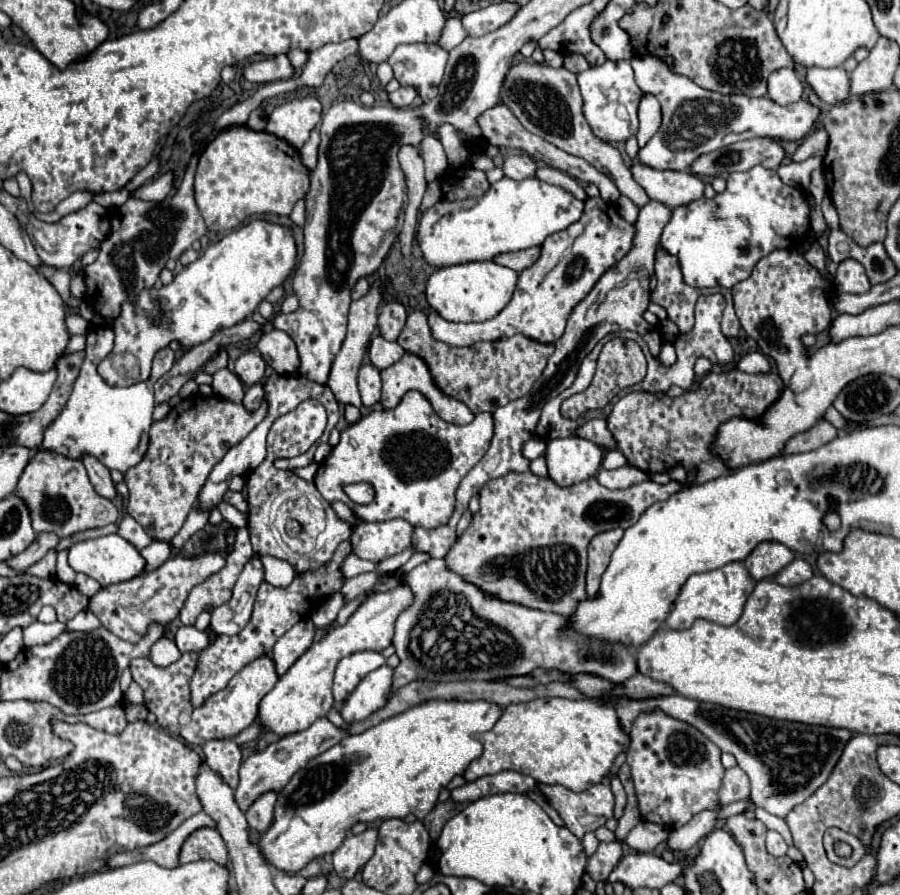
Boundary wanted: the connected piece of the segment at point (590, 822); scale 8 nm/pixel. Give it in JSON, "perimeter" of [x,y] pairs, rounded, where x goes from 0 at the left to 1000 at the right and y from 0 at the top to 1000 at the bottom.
{"perimeter":[[[598,875],[598,884],[620,906],[627,922],[647,937],[649,931],[669,924],[682,906],[682,888],[678,879],[664,875],[647,886],[638,886],[624,877]]]}

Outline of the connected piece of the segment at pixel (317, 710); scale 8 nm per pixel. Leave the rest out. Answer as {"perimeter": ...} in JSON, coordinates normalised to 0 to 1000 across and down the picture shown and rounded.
{"perimeter":[[[444,651],[436,660],[409,667],[398,678],[398,683],[387,692],[384,698],[371,701],[356,716],[347,718],[347,723],[309,759],[307,768],[291,779],[287,788],[289,810],[309,823],[316,823],[316,821],[338,817],[351,803],[362,801],[362,797],[371,788],[369,756],[371,756],[373,741],[382,732],[391,732],[396,727],[424,727],[427,723],[436,721],[436,705],[438,705],[440,687],[449,683],[453,674],[458,674],[458,660],[453,660],[453,656]]]}

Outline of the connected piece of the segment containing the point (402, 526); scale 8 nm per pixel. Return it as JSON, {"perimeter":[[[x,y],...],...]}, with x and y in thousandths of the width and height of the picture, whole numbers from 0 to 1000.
{"perimeter":[[[449,580],[427,584],[402,582],[391,593],[391,616],[398,622],[436,622],[456,609],[460,589]]]}

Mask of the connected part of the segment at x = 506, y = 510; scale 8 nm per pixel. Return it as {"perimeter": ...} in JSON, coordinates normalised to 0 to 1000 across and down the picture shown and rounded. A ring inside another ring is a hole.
{"perimeter":[[[589,526],[564,528],[560,533],[547,535],[533,546],[533,571],[527,575],[516,598],[502,609],[496,627],[502,638],[516,642],[516,647],[529,651],[531,656],[538,656],[538,660],[549,663],[553,669],[631,689],[640,680],[640,674],[644,669],[651,669],[649,642],[651,613],[656,602],[667,593],[676,593],[682,589],[702,589],[724,562],[742,558],[758,544],[760,542],[751,537],[744,537],[742,542],[716,537],[693,549],[678,549],[669,544],[662,533],[656,533],[636,544],[618,544],[618,540],[613,540],[609,533],[596,533]]]}

